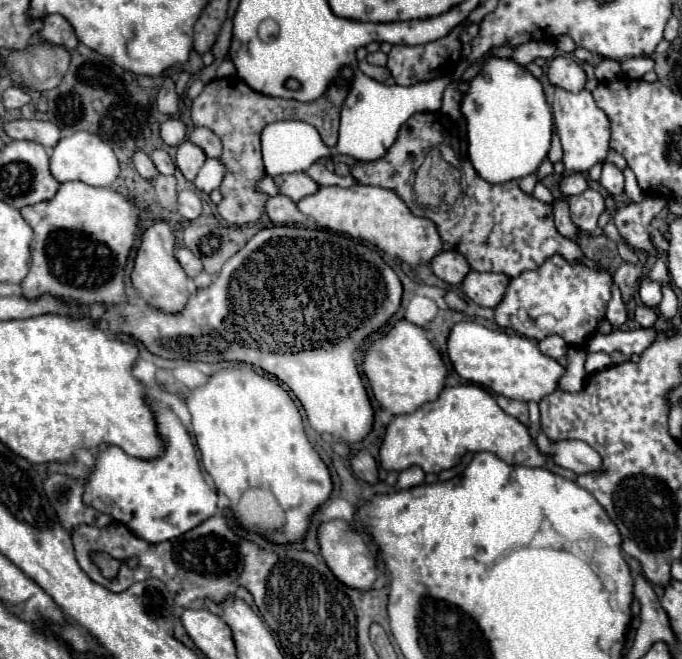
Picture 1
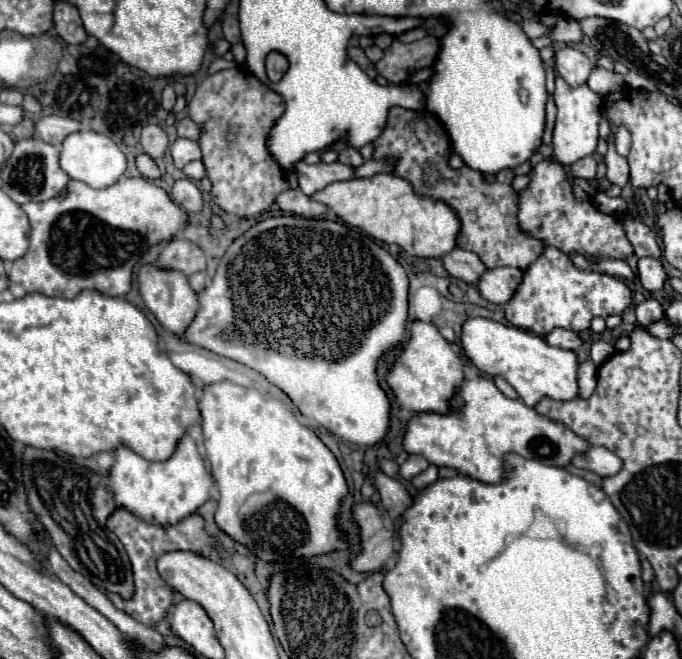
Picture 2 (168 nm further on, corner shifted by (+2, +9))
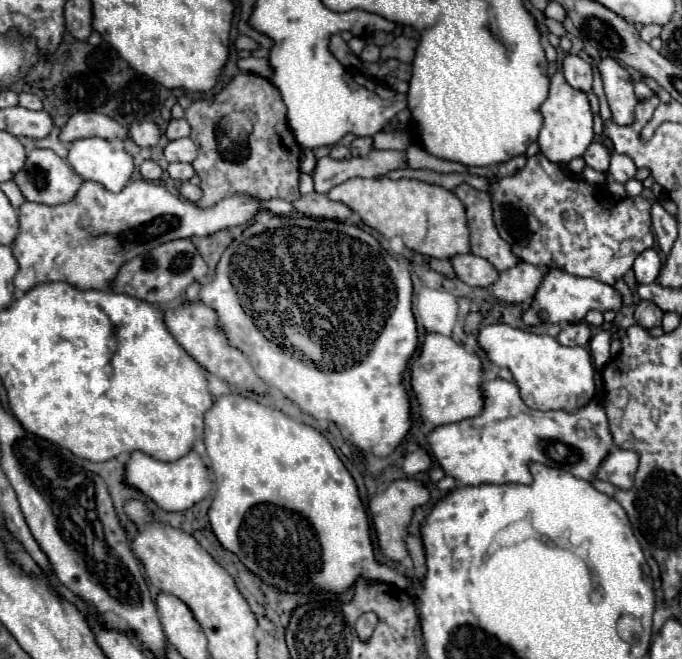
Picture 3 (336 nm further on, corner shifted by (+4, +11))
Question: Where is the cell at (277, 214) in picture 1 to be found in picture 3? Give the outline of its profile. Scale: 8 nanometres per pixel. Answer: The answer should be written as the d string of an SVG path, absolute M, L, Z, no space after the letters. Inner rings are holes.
M304 194L298 200L292 202L294 210L312 216L312 218L328 218L328 220L346 220L350 216L350 208L344 206L342 202L332 202L324 194Z

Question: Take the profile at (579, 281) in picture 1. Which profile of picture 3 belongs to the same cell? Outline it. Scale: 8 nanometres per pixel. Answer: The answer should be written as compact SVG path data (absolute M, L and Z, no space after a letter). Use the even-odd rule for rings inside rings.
M550 268L546 270L532 304L524 310L522 322L526 326L538 326L542 324L540 316L546 312L546 322L550 324L574 324L574 322L582 322L588 310L618 312L620 308L622 308L622 296L610 284L600 284L600 280L588 280L582 276L568 276L568 272L560 272L560 268Z

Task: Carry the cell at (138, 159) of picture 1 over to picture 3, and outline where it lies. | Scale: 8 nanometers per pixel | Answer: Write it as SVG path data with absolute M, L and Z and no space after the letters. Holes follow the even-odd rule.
M144 160L144 162L140 164L140 174L142 174L142 178L146 178L146 180L160 180L162 168L160 168L154 160Z

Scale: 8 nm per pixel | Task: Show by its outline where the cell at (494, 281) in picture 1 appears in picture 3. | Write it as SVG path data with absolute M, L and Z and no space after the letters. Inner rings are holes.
M518 262L514 268L500 272L500 278L490 286L490 292L506 304L526 304L534 298L536 288L542 282L542 270Z

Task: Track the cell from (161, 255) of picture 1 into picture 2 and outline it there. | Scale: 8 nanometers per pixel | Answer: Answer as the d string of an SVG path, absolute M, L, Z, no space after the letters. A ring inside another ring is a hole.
M148 264L140 268L138 280L140 280L140 294L146 308L158 318L158 322L168 332L182 336L200 308L196 292L188 284L188 278L184 274L174 274L174 270L154 270L154 264Z

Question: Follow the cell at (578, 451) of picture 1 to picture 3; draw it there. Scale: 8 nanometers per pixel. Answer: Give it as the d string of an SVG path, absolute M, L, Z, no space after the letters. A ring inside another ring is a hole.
M614 448L602 460L596 478L614 484L616 488L630 488L634 482L634 474L638 468L638 454L634 450L620 450Z

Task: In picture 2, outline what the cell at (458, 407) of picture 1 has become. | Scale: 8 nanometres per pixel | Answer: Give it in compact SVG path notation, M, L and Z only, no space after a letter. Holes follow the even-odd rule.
M492 378L464 380L450 404L456 404L456 412L452 414L416 414L412 418L404 436L404 450L424 456L430 464L454 468L484 484L504 480L504 460L510 452L546 462L548 466L566 468L574 456L590 448L586 438L576 436L562 422L538 414L522 400L506 398Z

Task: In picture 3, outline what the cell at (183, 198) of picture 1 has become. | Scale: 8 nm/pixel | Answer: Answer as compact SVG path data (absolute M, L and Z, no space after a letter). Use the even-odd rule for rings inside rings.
M182 182L182 186L180 186L180 196L182 196L184 200L188 200L188 202L198 202L200 196L202 196L202 192L200 192L198 186L194 186L194 184L190 184L190 182Z

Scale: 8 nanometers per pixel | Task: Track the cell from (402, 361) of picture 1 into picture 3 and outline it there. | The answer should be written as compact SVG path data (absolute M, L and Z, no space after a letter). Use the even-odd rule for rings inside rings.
M428 332L420 346L420 354L412 362L410 386L420 404L420 416L434 426L472 418L482 410L482 364L476 354L466 352L450 336Z

